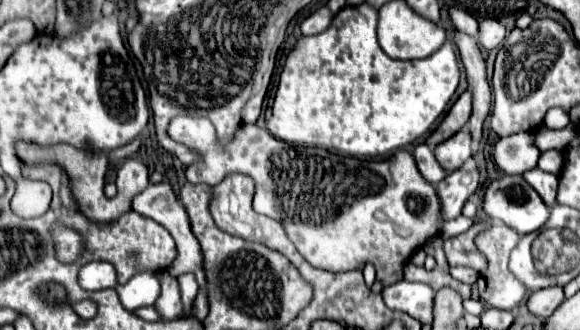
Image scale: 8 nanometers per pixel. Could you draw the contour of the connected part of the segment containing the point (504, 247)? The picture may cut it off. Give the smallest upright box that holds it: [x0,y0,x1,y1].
[474,224,526,310]

